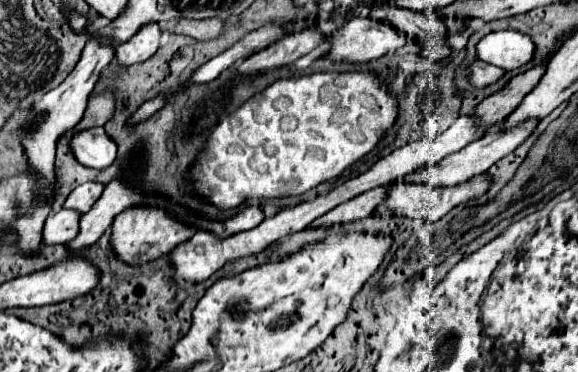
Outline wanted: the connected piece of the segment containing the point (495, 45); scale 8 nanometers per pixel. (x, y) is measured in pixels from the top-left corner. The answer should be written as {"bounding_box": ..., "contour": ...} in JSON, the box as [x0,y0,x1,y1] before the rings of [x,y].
{"bounding_box":[477,29,537,71],"contour":[[[510,29],[492,32],[477,44],[478,59],[493,63],[495,67],[503,67],[507,71],[527,65],[533,59],[535,51],[537,47],[531,37]]]}

